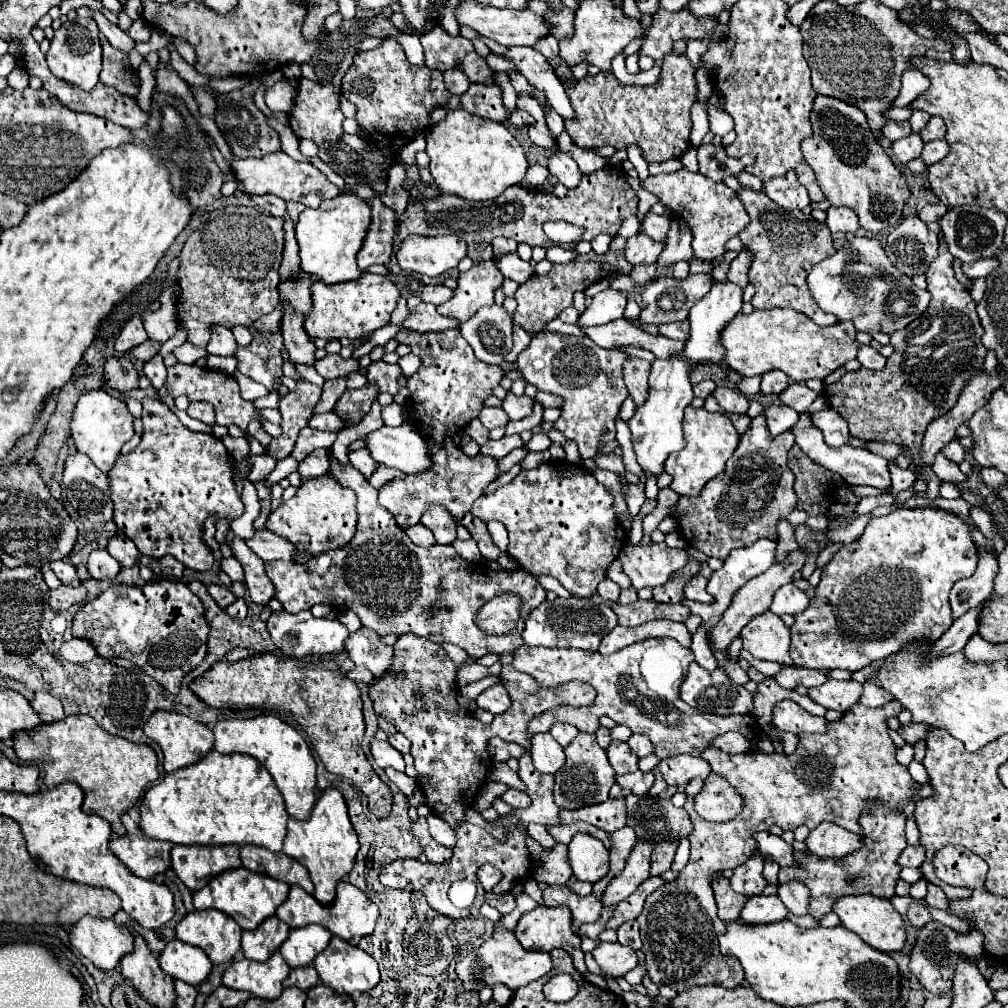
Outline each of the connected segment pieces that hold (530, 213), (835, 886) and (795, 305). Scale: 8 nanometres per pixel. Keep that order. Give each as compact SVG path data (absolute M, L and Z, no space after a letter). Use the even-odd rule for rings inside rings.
M607 166L593 174L583 176L581 184L565 198L557 198L549 192L531 192L521 186L509 186L495 202L467 202L459 196L439 196L437 200L425 202L411 202L403 216L399 216L399 230L395 238L395 250L399 248L399 240L405 240L411 234L419 236L445 236L457 234L467 242L471 250L473 264L491 260L491 242L497 236L513 238L515 242L525 242L529 246L543 246L549 248L555 242L549 240L543 232L543 224L547 220L565 220L569 224L585 228L583 240L593 240L597 234L615 236L621 228L623 220L637 212L637 194L625 180L625 172L615 166Z
M869 800L866 802L865 810L859 816L859 824L863 828L861 848L847 854L843 860L835 858L819 858L811 852L797 852L795 850L795 864L789 868L779 870L779 882L787 880L801 880L811 890L811 904L809 914L819 920L825 914L831 912L831 906L847 894L873 894L879 898L893 898L895 896L895 884L899 880L901 866L897 864L897 858L901 850L907 846L905 840L905 822L907 818L903 812L893 812L889 807Z
M743 188L739 192L739 198L743 200L745 210L751 216L749 226L745 226L737 236L741 238L743 246L753 254L753 262L749 268L749 282L755 286L755 294L751 298L753 308L765 308L765 310L791 308L803 312L821 326L833 326L837 318L833 314L823 312L813 302L805 282L807 274L817 262L835 254L831 230L827 230L827 226L817 222L811 214L779 208L763 192L753 192L749 188Z

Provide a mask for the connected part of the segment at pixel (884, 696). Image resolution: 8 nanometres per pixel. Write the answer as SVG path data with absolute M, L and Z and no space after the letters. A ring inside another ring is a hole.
M865 682L863 684L863 694L861 694L861 704L863 706L867 706L867 708L879 708L879 706L883 706L883 704L887 704L887 702L891 702L893 700L893 696L891 694L887 694L881 686L877 686L875 682Z

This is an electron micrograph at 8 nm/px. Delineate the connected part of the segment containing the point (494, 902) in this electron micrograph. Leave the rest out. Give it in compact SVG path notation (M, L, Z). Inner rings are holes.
M503 894L503 896L499 896L499 898L487 898L487 902L491 904L491 906L495 906L501 914L509 914L513 908L515 908L515 898L513 898L513 894Z

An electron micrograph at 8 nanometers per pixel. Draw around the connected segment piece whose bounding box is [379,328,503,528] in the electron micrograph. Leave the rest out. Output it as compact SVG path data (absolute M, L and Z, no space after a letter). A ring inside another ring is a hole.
M403 328L395 338L401 344L411 346L411 352L423 360L421 368L407 380L407 388L413 396L421 396L421 408L429 414L429 418L413 416L413 424L429 442L435 466L429 472L405 476L385 484L379 490L379 504L395 516L401 528L417 524L427 506L433 504L443 506L451 512L451 516L465 516L471 504L485 492L485 488L499 478L499 460L483 454L473 458L465 456L461 448L453 444L453 436L479 416L485 398L493 394L493 388L503 378L503 370L499 366L489 366L477 360L471 346L457 328L423 334Z

